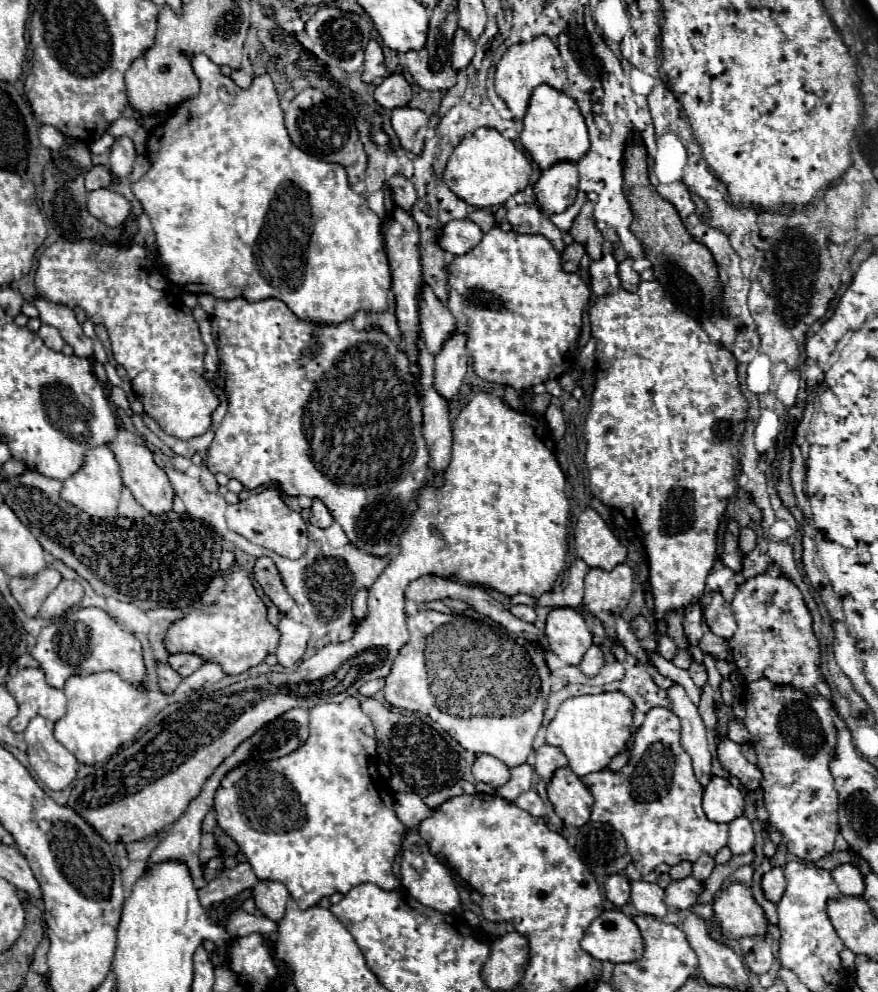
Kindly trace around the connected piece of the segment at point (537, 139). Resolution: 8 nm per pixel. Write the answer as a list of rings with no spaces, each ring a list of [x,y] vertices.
[[[542,84],[532,92],[528,112],[524,116],[524,130],[520,134],[520,142],[540,166],[540,170],[546,170],[548,166],[554,166],[556,162],[564,160],[578,162],[590,150],[588,128],[578,104],[570,96],[560,90],[554,90],[548,84]]]

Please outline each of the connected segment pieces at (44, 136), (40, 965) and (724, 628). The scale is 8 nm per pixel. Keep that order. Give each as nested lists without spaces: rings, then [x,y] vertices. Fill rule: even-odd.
[[[42,126],[40,132],[38,132],[38,138],[50,150],[58,150],[58,148],[62,148],[66,144],[64,134],[60,134],[54,126]]]
[[[44,938],[44,940],[42,940],[40,944],[38,944],[36,952],[34,952],[32,968],[34,968],[34,972],[38,972],[40,976],[44,976],[44,974],[48,972],[48,964],[46,964],[46,954],[48,954],[48,946],[50,946],[50,942],[48,942],[48,938]]]
[[[712,592],[712,600],[710,604],[702,606],[702,614],[704,614],[704,622],[716,636],[724,640],[730,640],[734,636],[736,620],[732,616],[730,604],[722,598],[720,592]]]

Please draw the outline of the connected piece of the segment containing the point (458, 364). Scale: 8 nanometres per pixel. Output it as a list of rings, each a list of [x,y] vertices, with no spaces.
[[[456,332],[434,360],[434,390],[452,404],[458,398],[468,368],[466,336]]]

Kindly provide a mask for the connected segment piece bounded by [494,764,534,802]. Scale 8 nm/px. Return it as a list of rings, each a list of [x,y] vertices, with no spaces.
[[[530,764],[516,766],[516,768],[510,770],[510,780],[508,780],[504,786],[496,788],[494,794],[498,794],[498,796],[502,796],[502,798],[506,798],[506,800],[512,802],[512,800],[516,800],[520,794],[524,794],[524,792],[530,790],[533,776],[534,768],[532,768]]]

